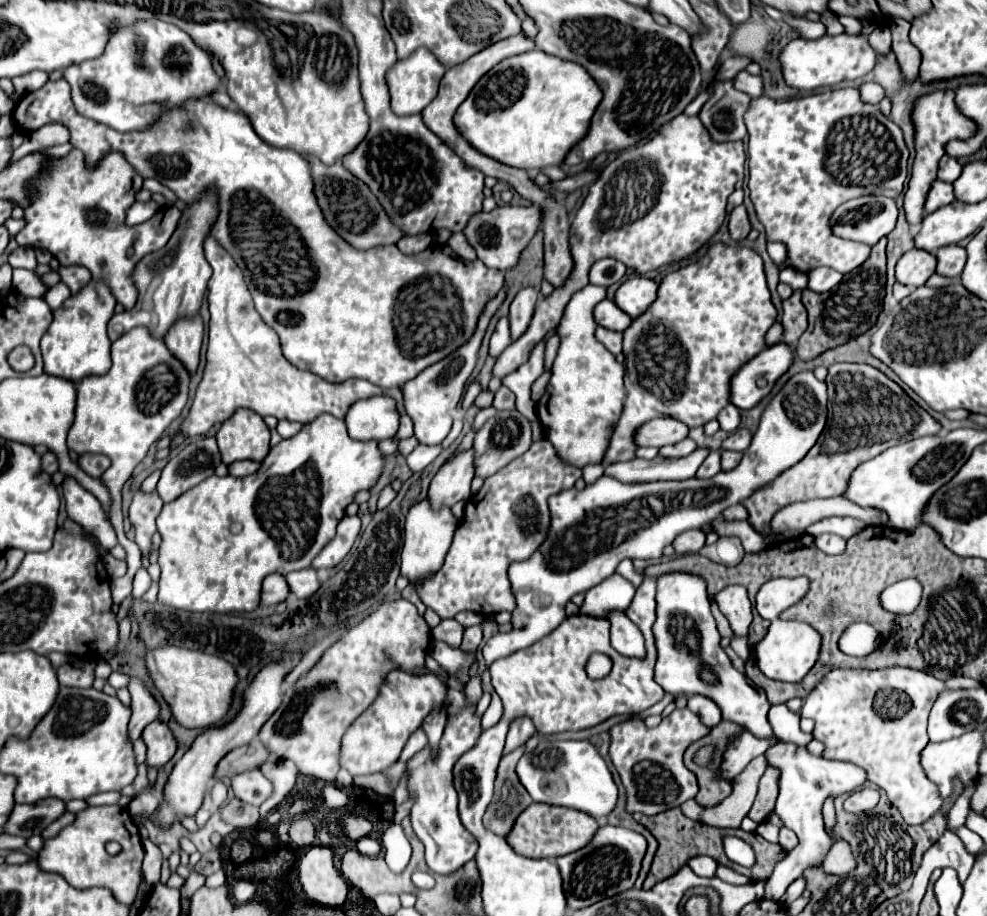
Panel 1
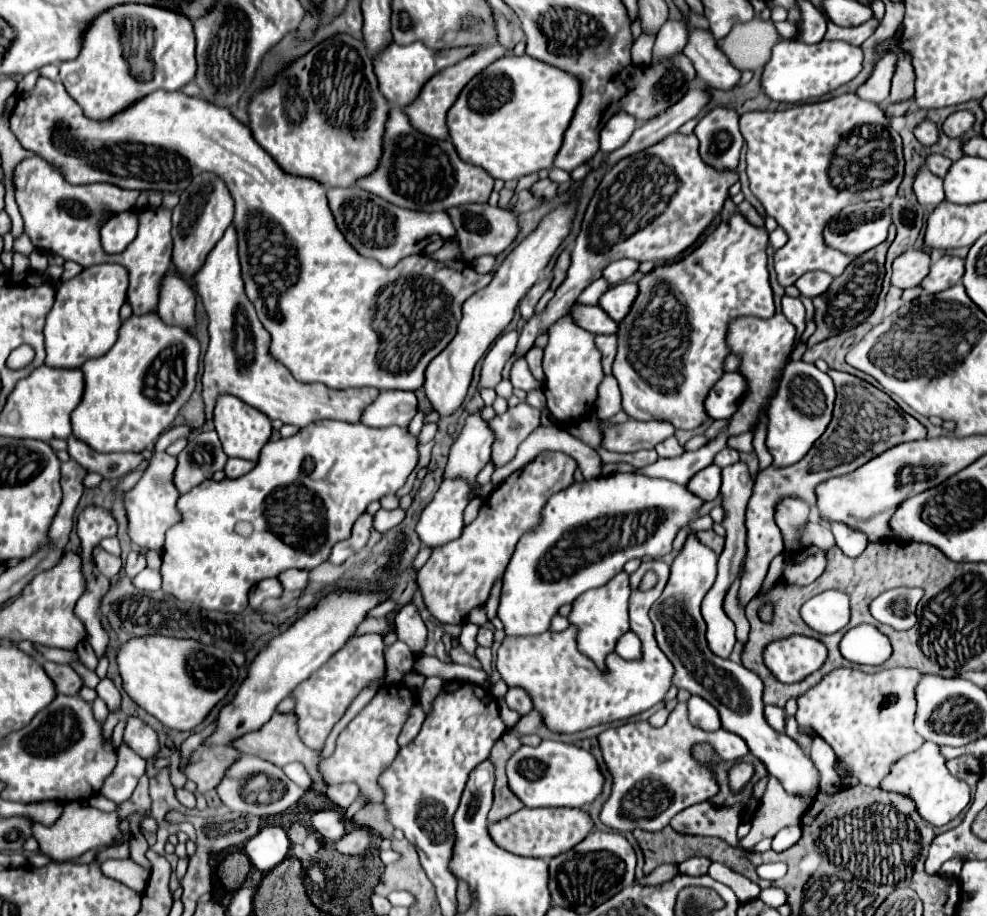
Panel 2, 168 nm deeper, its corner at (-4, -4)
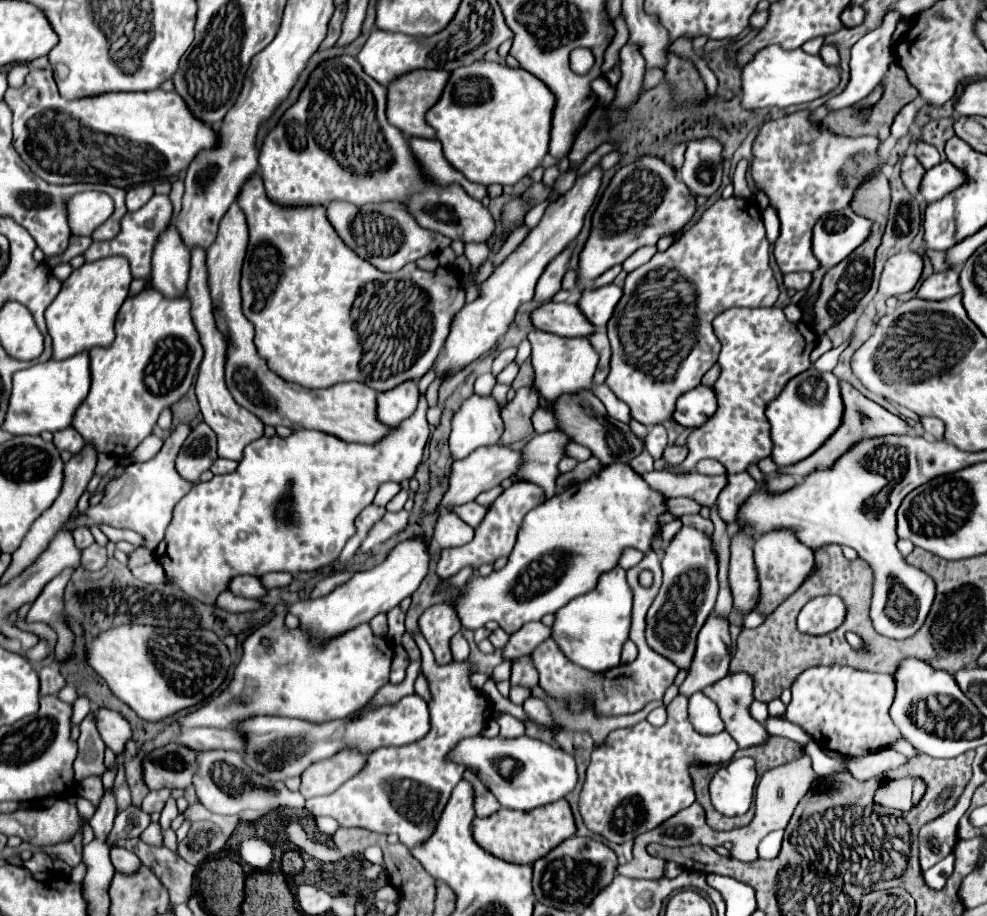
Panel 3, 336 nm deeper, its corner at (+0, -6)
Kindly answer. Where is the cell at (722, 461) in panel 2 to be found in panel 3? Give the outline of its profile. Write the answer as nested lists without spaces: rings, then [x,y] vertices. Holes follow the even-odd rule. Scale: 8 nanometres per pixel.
[[[701,460],[695,470],[699,474],[705,474],[705,476],[715,476],[715,474],[725,474],[725,466],[717,460]]]

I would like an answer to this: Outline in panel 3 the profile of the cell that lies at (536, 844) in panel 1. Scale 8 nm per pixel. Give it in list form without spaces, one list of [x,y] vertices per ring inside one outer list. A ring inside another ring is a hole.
[[[561,798],[553,804],[529,810],[529,812],[501,808],[493,816],[475,818],[471,824],[471,832],[473,832],[473,840],[489,854],[513,864],[533,864],[541,856],[549,854],[563,840],[573,836],[575,822],[573,822],[573,814],[567,800]]]

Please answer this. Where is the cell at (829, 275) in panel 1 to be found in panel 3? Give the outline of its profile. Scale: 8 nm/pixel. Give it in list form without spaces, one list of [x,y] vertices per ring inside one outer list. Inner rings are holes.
[[[793,272],[783,276],[785,288],[795,288],[795,290],[807,290],[811,284],[811,274],[809,272]]]

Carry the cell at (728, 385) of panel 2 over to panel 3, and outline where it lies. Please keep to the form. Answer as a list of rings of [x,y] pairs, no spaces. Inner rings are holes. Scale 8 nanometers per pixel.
[[[697,386],[679,396],[673,412],[673,420],[683,428],[697,428],[705,424],[709,416],[717,410],[715,392],[707,386]]]

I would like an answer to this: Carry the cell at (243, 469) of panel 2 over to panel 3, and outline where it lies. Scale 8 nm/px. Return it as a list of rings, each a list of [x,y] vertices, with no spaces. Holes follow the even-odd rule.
[[[217,458],[211,466],[211,472],[213,474],[231,474],[233,470],[237,468],[237,462],[235,460],[223,460],[223,458]]]

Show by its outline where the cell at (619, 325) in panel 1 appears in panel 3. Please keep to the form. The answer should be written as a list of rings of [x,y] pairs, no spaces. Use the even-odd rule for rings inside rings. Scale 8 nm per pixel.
[[[545,302],[539,308],[531,312],[531,324],[537,330],[551,332],[557,336],[565,338],[575,338],[575,336],[589,336],[595,328],[585,320],[577,304],[567,304],[567,302]]]

